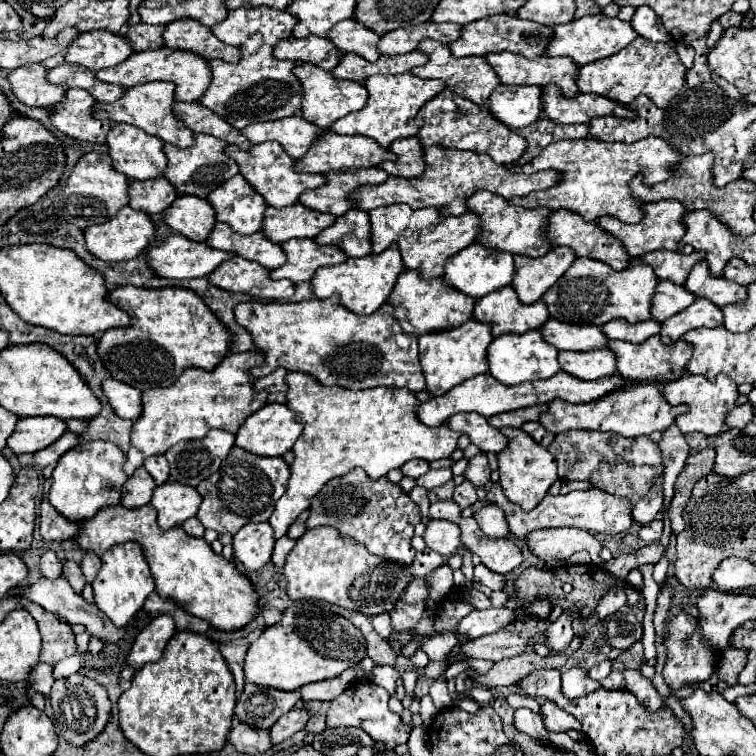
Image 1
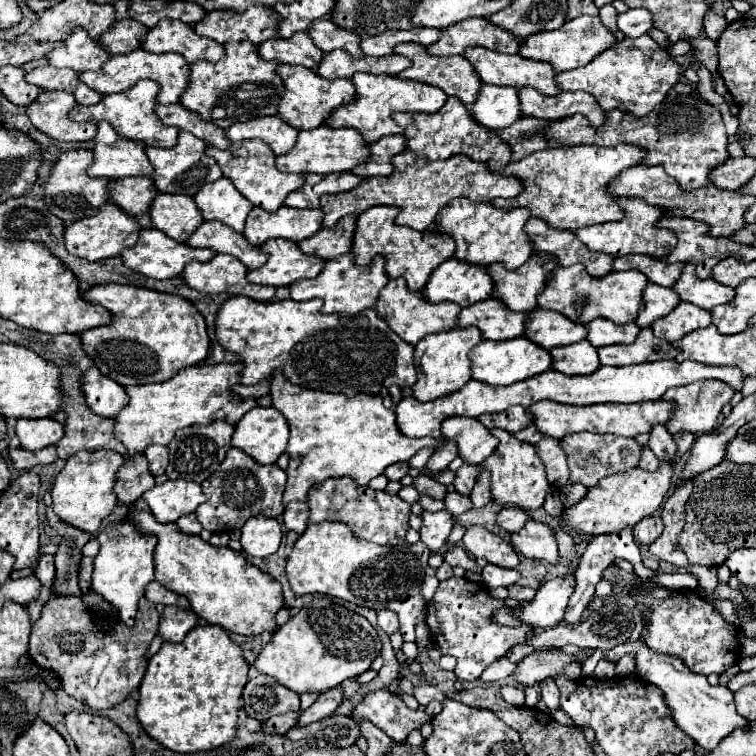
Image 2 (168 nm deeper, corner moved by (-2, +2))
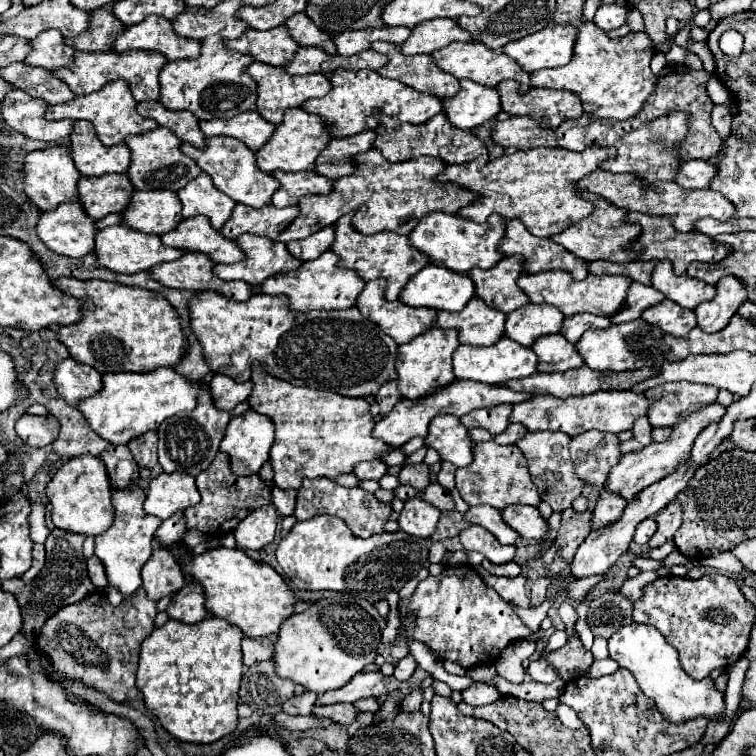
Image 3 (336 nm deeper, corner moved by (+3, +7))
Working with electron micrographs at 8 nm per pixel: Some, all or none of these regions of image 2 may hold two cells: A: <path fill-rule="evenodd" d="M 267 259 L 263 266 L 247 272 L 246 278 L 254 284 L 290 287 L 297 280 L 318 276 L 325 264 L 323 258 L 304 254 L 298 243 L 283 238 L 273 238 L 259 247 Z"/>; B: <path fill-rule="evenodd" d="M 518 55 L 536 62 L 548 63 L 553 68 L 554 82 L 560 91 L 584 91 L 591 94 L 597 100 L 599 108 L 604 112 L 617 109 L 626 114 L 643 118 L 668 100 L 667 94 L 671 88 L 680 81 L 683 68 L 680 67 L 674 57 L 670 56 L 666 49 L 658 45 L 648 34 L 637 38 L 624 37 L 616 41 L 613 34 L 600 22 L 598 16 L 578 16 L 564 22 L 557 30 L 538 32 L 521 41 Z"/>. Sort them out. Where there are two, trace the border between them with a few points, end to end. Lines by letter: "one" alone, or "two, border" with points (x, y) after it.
A: one
B: two, border (617, 41), (601, 51), (584, 66), (555, 73)

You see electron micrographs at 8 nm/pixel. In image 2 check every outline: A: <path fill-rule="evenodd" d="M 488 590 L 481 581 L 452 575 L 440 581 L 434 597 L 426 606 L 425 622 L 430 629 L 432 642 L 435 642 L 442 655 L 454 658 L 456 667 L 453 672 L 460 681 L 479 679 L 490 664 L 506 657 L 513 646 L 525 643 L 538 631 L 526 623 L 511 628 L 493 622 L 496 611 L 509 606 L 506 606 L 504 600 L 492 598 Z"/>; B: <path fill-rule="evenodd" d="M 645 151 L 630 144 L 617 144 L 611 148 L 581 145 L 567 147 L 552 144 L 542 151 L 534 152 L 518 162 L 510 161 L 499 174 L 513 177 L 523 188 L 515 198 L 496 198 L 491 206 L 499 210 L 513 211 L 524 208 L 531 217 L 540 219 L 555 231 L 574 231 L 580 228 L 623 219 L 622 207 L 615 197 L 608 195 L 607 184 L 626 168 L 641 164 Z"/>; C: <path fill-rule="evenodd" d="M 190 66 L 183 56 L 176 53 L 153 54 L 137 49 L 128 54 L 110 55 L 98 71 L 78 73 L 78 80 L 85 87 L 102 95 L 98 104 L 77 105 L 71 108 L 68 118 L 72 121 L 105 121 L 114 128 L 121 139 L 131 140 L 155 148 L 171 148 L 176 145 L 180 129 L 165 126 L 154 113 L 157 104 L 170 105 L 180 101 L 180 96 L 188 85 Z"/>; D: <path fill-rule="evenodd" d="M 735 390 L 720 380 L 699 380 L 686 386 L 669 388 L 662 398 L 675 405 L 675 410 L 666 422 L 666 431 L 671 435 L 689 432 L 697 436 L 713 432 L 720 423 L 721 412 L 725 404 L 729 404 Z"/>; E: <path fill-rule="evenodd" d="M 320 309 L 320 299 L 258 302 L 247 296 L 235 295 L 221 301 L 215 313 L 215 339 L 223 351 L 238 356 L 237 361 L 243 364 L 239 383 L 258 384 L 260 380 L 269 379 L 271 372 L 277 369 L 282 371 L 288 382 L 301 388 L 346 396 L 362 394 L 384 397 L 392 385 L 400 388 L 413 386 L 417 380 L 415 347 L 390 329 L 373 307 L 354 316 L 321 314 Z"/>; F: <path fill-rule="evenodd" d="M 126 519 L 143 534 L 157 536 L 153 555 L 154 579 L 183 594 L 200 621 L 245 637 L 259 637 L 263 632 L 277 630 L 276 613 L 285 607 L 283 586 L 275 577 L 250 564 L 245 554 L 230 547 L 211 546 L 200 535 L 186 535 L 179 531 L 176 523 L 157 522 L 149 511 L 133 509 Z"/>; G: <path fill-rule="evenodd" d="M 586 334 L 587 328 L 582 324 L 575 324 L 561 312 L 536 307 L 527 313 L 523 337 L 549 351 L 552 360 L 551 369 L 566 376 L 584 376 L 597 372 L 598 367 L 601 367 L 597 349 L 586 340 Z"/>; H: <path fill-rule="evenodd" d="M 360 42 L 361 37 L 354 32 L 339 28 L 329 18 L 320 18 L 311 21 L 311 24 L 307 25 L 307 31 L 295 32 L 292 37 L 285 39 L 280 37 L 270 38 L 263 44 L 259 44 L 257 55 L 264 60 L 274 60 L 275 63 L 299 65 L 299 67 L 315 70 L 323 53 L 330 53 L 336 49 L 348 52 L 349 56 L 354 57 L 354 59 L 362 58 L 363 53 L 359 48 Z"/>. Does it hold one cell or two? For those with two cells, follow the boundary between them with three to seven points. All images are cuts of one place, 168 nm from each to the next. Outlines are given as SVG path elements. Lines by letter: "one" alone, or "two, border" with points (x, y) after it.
A: one
B: one
C: two, border (103, 97), (148, 78), (158, 86), (155, 94), (157, 103)
D: one
E: one
F: one
G: two, border (585, 339), (580, 339), (566, 345), (557, 345), (548, 350)
H: two, border (307, 31), (306, 35), (322, 53)

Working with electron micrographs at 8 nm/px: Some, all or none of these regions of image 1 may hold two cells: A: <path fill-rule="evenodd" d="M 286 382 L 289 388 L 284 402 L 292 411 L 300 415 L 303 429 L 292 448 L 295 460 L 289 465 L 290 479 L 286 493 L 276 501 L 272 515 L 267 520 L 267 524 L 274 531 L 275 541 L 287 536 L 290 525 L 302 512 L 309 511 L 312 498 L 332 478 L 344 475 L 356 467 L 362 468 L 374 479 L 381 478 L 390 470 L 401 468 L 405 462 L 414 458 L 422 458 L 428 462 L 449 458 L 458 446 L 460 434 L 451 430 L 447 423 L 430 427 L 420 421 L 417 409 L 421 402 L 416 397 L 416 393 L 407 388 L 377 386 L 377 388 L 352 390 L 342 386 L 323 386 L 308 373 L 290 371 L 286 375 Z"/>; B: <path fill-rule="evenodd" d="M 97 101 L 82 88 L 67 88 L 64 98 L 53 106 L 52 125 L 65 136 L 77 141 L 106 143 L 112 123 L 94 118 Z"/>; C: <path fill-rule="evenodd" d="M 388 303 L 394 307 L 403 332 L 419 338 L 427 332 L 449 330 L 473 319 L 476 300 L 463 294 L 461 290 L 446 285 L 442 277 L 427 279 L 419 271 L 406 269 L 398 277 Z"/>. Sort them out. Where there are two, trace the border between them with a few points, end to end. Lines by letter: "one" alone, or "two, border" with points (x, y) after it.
A: one
B: one
C: one

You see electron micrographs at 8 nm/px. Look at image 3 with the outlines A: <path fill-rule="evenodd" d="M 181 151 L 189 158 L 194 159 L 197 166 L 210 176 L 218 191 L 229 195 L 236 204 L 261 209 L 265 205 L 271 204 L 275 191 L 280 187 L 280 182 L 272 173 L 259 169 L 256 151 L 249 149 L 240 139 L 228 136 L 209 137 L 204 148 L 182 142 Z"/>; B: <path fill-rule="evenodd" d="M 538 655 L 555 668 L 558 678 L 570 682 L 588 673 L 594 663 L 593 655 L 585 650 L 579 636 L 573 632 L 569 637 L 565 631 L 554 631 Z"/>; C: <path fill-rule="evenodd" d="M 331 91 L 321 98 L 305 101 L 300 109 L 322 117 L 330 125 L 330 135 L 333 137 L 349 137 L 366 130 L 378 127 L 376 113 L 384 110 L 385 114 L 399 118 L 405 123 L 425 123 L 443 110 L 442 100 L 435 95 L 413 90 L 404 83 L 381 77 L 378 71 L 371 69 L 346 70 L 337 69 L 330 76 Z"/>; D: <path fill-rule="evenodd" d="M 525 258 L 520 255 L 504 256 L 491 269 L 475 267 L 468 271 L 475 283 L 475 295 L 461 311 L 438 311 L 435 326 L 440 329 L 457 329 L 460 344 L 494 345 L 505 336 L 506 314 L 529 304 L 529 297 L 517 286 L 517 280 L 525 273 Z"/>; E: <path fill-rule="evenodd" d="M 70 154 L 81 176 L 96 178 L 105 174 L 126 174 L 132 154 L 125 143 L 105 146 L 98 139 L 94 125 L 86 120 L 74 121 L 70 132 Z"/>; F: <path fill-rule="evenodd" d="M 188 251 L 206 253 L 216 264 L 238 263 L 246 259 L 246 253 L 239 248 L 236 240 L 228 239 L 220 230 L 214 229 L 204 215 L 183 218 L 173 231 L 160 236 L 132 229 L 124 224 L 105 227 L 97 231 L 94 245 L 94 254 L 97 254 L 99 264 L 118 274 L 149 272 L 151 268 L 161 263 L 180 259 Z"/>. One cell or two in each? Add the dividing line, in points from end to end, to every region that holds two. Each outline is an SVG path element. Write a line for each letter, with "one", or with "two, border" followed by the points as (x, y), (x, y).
A: one
B: two, border (567, 637), (560, 647), (542, 652)
C: one
D: two, border (475, 297), (480, 298), (494, 309), (500, 310), (505, 314)
E: one
F: two, border (160, 235), (160, 240), (167, 246), (175, 246), (187, 251)

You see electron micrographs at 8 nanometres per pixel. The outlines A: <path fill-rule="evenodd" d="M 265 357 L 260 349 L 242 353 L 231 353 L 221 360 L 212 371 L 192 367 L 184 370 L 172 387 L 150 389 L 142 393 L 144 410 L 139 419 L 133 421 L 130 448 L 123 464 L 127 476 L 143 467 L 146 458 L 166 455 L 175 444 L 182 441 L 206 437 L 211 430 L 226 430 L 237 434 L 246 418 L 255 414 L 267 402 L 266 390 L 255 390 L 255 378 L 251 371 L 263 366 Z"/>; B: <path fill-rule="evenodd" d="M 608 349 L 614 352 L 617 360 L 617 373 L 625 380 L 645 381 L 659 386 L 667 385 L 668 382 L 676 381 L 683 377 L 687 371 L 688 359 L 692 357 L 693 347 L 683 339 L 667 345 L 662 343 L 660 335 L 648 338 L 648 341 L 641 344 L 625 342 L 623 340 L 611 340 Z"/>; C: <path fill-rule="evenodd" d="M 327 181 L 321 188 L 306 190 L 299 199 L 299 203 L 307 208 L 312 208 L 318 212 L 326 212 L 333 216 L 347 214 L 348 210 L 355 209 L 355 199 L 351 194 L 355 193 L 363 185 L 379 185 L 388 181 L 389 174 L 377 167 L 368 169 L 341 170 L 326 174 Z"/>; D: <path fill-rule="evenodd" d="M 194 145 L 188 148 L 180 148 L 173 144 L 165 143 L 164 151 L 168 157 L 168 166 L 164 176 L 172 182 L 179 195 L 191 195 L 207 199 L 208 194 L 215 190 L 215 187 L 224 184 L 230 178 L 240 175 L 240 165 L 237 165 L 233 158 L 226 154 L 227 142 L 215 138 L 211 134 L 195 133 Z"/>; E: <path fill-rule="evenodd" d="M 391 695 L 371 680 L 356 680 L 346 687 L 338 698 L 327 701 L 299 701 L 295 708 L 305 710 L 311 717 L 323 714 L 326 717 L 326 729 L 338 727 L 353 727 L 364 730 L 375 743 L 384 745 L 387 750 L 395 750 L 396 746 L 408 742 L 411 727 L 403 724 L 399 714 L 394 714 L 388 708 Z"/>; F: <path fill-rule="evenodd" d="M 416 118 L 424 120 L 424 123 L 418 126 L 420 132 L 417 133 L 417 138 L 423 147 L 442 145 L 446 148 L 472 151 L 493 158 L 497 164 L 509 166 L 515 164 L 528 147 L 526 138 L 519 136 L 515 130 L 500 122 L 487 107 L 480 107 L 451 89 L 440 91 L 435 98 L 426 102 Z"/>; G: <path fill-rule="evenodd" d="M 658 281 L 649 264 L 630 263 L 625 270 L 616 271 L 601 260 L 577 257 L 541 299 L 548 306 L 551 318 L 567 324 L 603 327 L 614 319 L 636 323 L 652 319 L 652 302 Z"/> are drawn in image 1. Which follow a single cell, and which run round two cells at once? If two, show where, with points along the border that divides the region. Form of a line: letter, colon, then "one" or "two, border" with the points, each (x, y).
A: one
B: one
C: one
D: one
E: one
F: one
G: one

